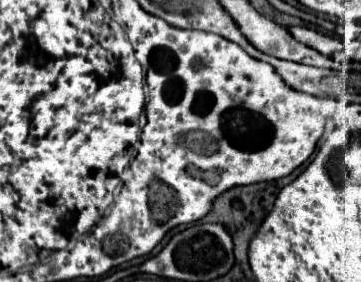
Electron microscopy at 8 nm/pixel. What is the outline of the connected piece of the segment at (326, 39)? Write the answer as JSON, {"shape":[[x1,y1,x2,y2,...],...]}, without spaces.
{"shape":[[289,27,289,31,291,31,291,35,293,35,297,41,301,41,301,43,305,43,305,45,309,45,309,47,313,47,313,49,317,49,319,53,329,55,329,57,335,55,335,53,339,53,341,47,343,47,343,43,341,43,337,37,319,33,319,31,309,29,309,27]]}

